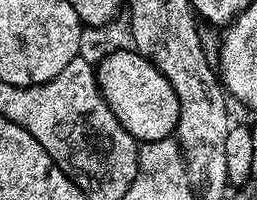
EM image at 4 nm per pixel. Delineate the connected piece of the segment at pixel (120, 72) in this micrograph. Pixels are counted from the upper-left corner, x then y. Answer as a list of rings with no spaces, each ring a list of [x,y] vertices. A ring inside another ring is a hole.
[[[131,48],[114,49],[97,64],[100,92],[120,123],[139,142],[172,137],[179,121],[179,100],[168,79],[146,57]]]

